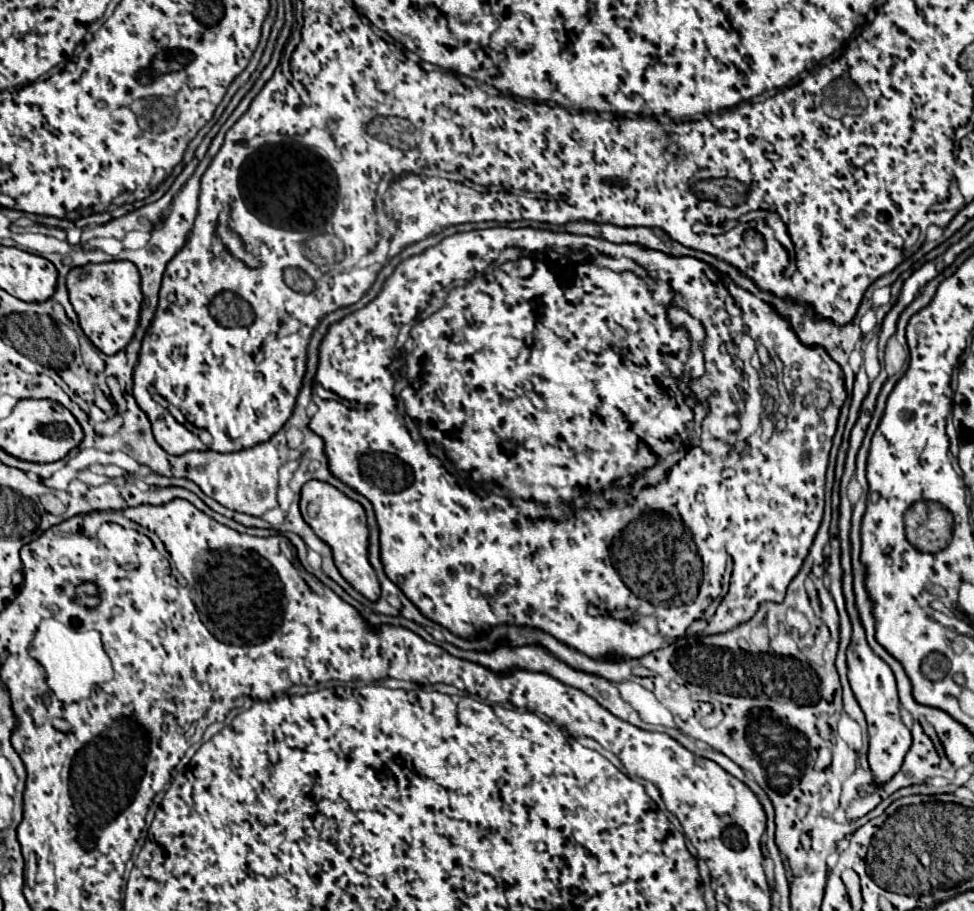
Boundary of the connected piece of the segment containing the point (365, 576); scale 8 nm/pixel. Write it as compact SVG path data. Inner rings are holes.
M309 481L301 489L301 515L311 525L315 535L323 539L331 549L335 557L335 565L339 573L369 601L379 599L379 581L375 575L375 569L369 563L369 527L367 527L367 515L361 503L349 499L345 493L341 493L337 487L325 483L325 481Z

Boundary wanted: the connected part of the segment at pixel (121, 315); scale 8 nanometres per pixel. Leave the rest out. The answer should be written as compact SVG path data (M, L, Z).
M109 261L109 263L89 263L85 267L75 267L67 275L69 301L79 315L79 325L91 343L105 355L115 355L129 345L139 327L141 315L141 275L137 265L131 261Z

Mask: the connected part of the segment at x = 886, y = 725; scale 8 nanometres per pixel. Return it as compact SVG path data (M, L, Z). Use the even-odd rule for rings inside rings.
M847 459L845 463L845 475L841 479L841 509L843 509L843 517L839 519L839 537L841 537L841 567L843 567L843 595L845 595L845 603L847 603L847 613L851 617L851 625L853 625L853 637L851 637L851 645L847 649L847 665L849 665L849 683L851 689L855 693L855 699L859 703L859 707L865 713L867 719L869 746L867 758L875 781L881 785L885 781L889 781L901 767L905 753L911 747L911 731L901 723L899 719L899 697L897 697L897 689L895 689L895 679L893 679L893 671L889 671L889 665L873 653L873 649L869 647L867 639L865 639L865 629L859 621L859 613L855 607L855 593L853 593L853 569L851 569L851 541L849 541L849 529L851 529L851 517L849 517L849 509L851 503L847 501L845 489L847 483L851 479L851 475L855 473L855 469L851 467L853 459Z

